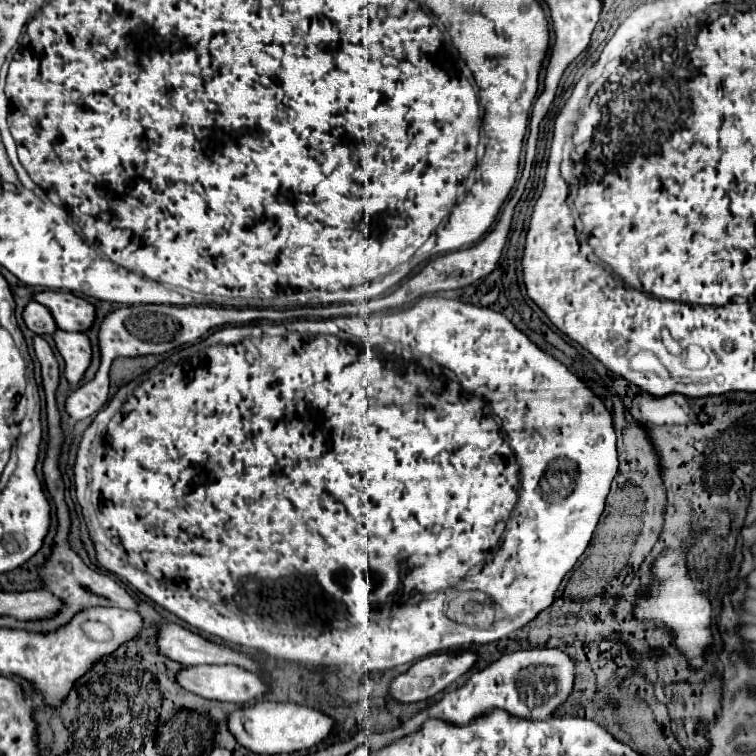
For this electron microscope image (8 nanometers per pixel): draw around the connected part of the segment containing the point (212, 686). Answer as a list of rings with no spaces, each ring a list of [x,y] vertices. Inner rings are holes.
[[[191,665],[179,669],[179,685],[205,699],[249,703],[259,699],[267,687],[255,673],[237,669],[235,665]]]

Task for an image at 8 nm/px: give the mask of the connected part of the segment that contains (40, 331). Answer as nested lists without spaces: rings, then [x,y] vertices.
[[[31,301],[31,303],[23,309],[23,321],[25,321],[25,325],[27,325],[33,333],[37,333],[37,335],[51,335],[51,333],[55,333],[55,329],[57,329],[55,319],[51,321],[49,309],[43,307],[43,305],[39,305],[39,303],[35,303],[35,301]]]

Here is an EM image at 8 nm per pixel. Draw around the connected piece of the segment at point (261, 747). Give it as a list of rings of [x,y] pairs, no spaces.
[[[257,701],[255,705],[235,709],[231,717],[227,717],[227,727],[231,733],[235,733],[235,739],[245,749],[251,749],[253,753],[265,753],[265,755],[277,755],[277,753],[295,753],[295,751],[307,751],[317,747],[333,729],[333,719],[323,715],[321,711],[315,711],[305,705],[297,703],[277,703],[277,701]]]

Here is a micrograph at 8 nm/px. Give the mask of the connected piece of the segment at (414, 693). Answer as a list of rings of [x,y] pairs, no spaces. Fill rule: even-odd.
[[[455,651],[455,653],[441,653],[441,655],[425,657],[425,659],[417,661],[417,663],[413,663],[405,673],[391,679],[389,697],[393,701],[397,701],[397,703],[411,703],[411,701],[429,699],[429,697],[441,693],[447,685],[451,685],[467,669],[471,669],[475,661],[477,661],[477,655],[471,653],[471,651]]]

